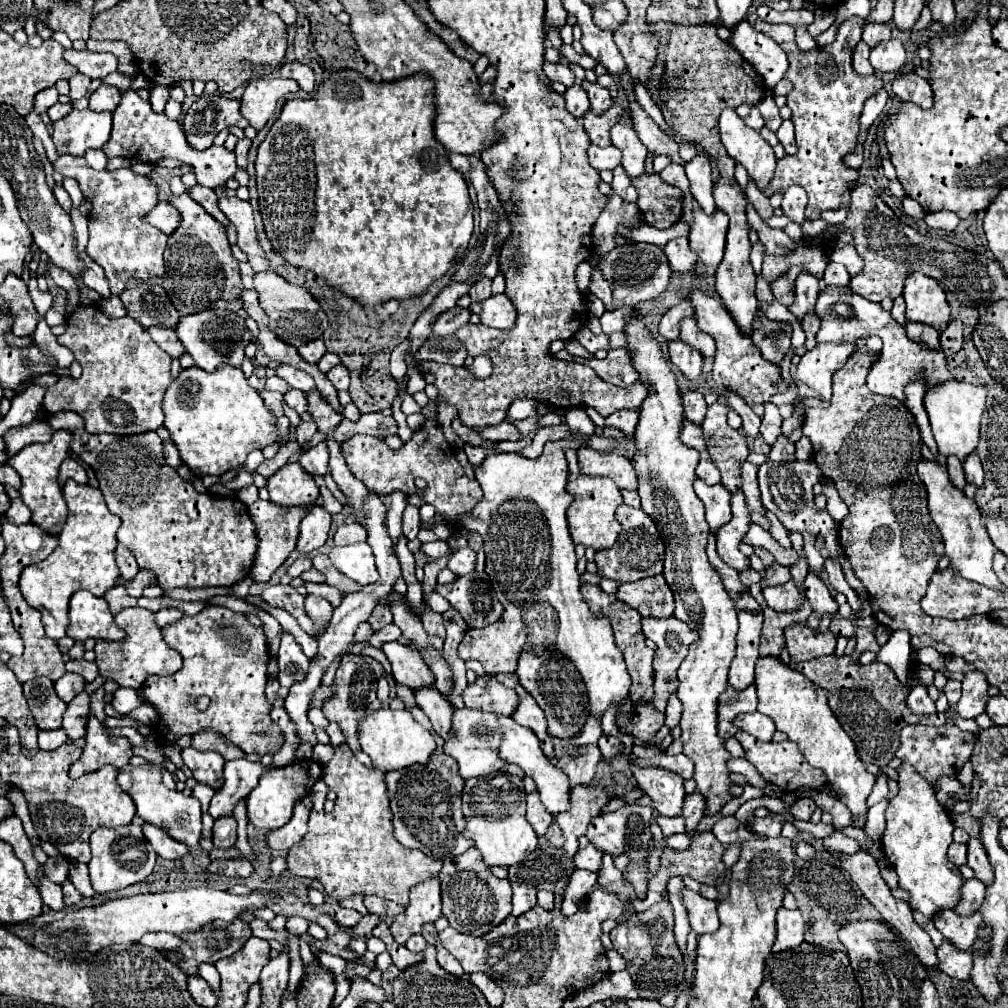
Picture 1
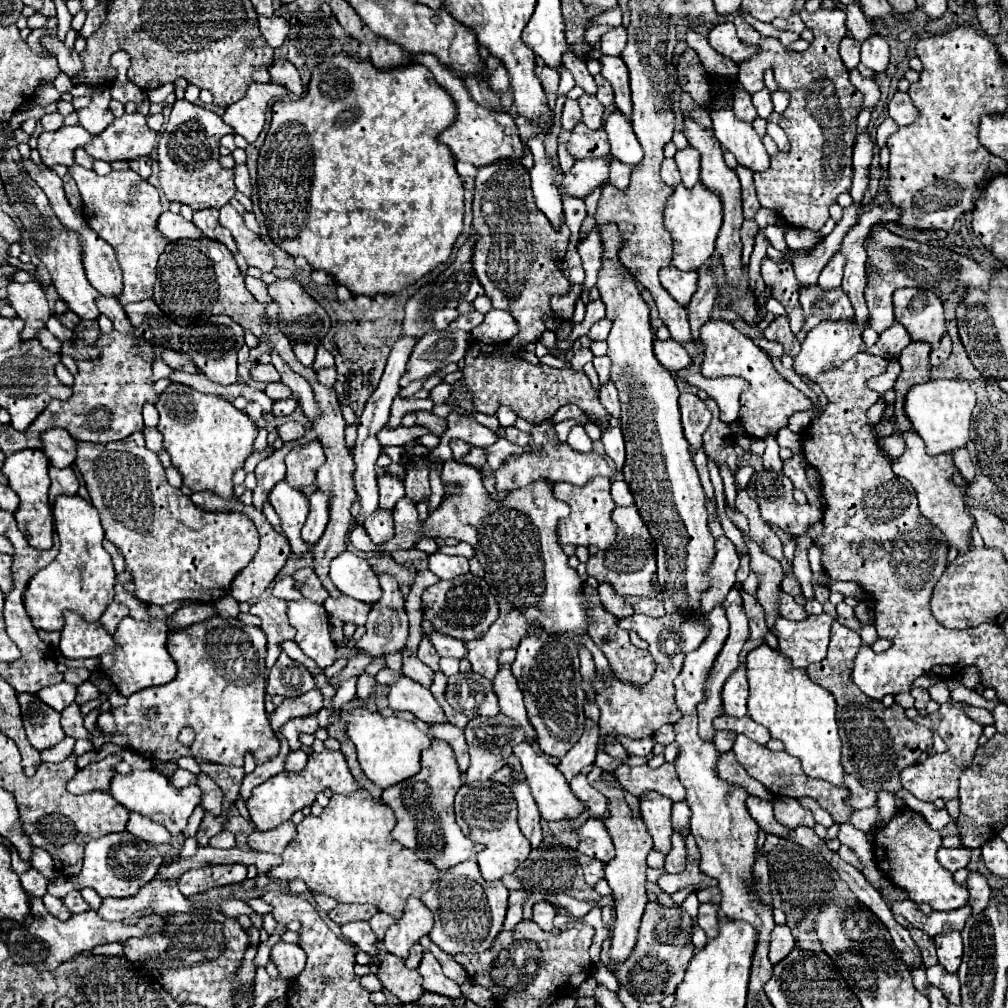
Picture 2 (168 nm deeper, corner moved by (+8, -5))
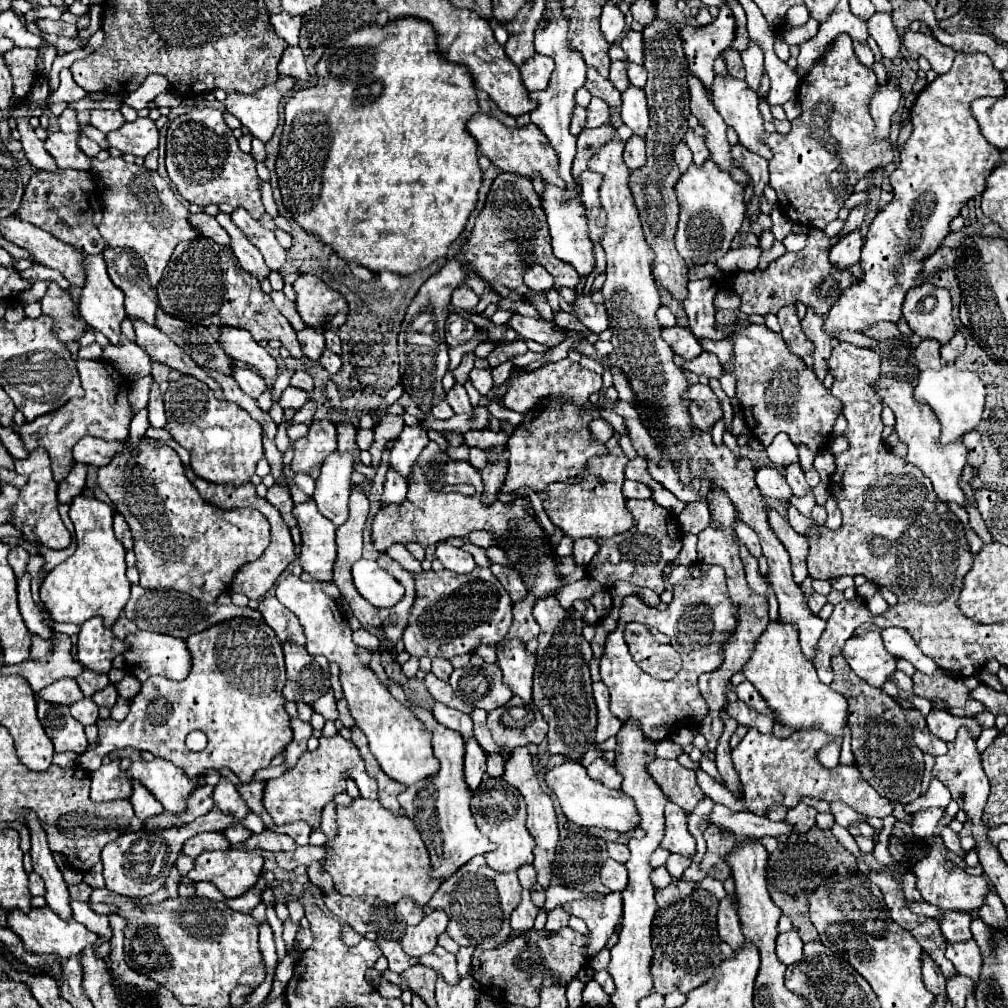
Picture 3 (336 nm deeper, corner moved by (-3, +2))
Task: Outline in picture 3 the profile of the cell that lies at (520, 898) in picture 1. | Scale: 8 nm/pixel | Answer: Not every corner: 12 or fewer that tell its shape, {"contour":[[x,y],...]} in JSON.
{"contour":[[525,889],[511,913],[511,929],[533,929],[537,907]]}

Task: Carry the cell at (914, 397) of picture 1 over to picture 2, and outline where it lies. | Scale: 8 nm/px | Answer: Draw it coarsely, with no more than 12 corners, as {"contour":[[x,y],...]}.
{"contour":[[910,342],[898,362],[894,386],[896,422],[912,426],[904,414],[904,394],[930,380],[930,344]]}

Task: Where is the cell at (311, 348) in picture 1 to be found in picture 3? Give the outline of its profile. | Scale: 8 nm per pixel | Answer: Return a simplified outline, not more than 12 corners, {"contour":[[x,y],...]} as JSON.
{"contour":[[299,331],[299,343],[309,359],[317,361],[325,351],[321,331]]}

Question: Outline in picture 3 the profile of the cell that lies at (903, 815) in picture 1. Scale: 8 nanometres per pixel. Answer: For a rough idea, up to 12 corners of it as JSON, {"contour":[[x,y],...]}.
{"contour":[[937,835],[911,863],[917,889],[943,911],[977,911],[989,885]]}

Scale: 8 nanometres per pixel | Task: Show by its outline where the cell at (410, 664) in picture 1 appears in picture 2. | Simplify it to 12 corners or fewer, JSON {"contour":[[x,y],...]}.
{"contour":[[406,676],[390,686],[392,710],[428,726],[448,722],[432,692]]}

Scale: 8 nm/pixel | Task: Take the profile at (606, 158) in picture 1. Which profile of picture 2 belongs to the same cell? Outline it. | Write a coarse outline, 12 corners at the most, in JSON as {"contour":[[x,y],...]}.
{"contour":[[604,158],[576,160],[562,176],[566,196],[586,198],[608,180]]}

